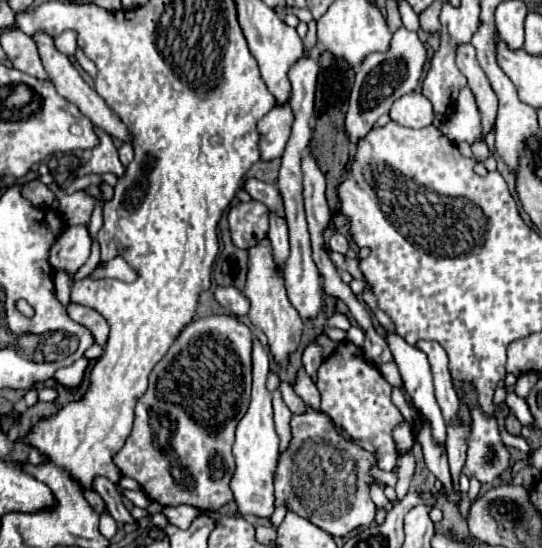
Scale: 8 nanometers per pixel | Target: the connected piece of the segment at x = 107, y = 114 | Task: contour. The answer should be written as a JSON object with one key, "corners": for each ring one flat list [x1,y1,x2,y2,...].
{"corners":[[38,33,34,39,38,41,42,65,44,65,46,73,48,73,50,81,52,81,54,87,58,89,58,93,60,93,62,97,66,97,70,103,74,103,74,105,82,111,82,115,86,115,98,129,102,129,104,133,108,133,108,135,114,137,114,139,120,139,122,143,132,145,132,135,130,135,130,131,126,129,126,125,122,125,120,117,118,117,118,115,106,105,106,101,102,101,102,97,98,97,98,93,80,77,80,73,74,69,74,65,68,61,68,57,62,55,60,51,56,51,56,47,54,47,54,43,52,43,52,37]]}

